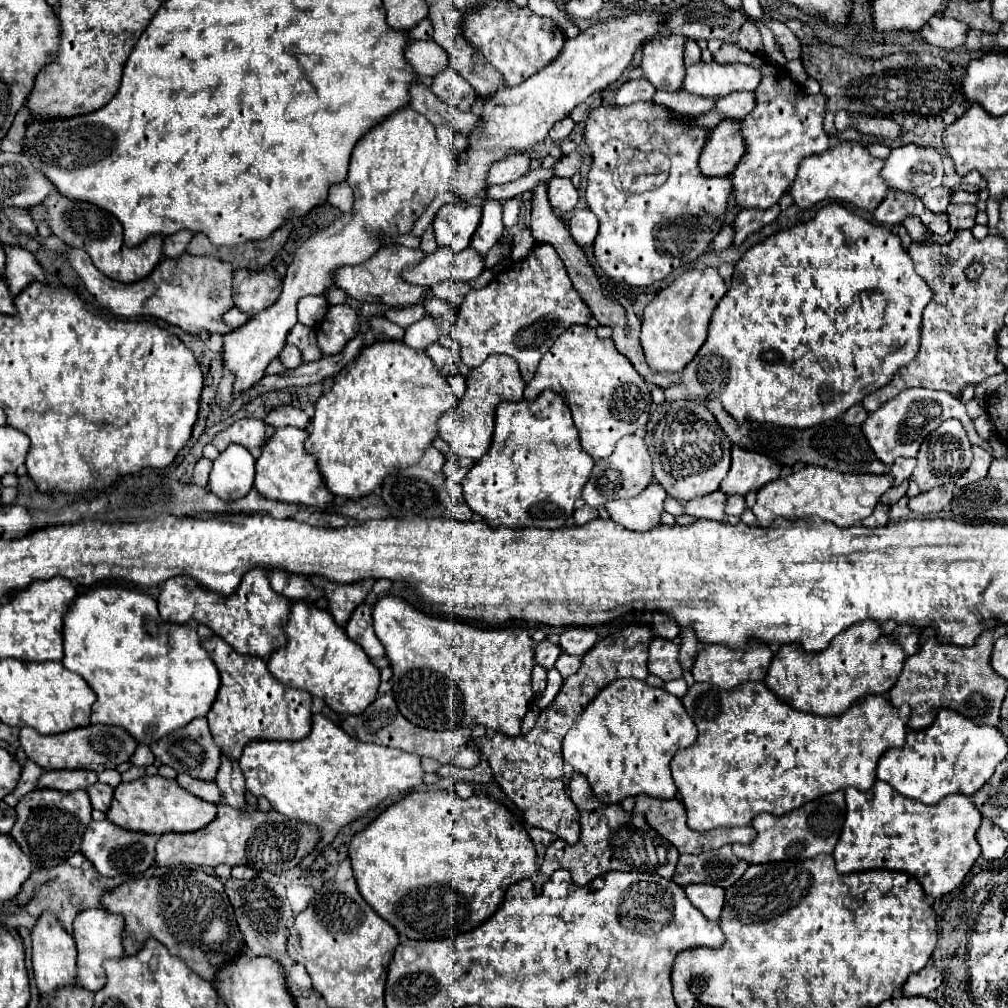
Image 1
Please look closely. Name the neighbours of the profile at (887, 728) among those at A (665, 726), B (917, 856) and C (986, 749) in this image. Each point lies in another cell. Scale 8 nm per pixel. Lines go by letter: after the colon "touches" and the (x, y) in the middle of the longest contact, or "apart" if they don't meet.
A: touches (682, 748)
B: touches (861, 790)
C: touches (886, 750)

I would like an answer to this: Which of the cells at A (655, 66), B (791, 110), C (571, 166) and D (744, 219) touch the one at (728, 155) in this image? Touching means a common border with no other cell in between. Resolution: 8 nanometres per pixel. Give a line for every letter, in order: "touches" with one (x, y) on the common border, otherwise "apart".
A: apart
B: touches (745, 148)
C: apart
D: apart

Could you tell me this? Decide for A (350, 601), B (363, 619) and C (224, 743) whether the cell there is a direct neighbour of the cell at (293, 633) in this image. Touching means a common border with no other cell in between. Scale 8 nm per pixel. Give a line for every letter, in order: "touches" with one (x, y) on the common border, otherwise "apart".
A: touches (334, 618)
B: touches (358, 643)
C: touches (284, 682)

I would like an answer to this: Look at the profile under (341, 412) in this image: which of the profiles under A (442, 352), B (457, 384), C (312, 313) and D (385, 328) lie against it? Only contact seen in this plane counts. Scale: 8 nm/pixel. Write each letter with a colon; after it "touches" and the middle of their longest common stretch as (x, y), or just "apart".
A: touches (435, 364)
B: touches (451, 390)
C: apart
D: touches (390, 339)

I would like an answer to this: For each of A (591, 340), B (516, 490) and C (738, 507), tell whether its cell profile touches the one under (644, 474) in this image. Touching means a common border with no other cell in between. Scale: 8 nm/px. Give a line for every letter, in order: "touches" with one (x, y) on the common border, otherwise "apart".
A: touches (614, 447)
B: touches (587, 480)
C: apart

